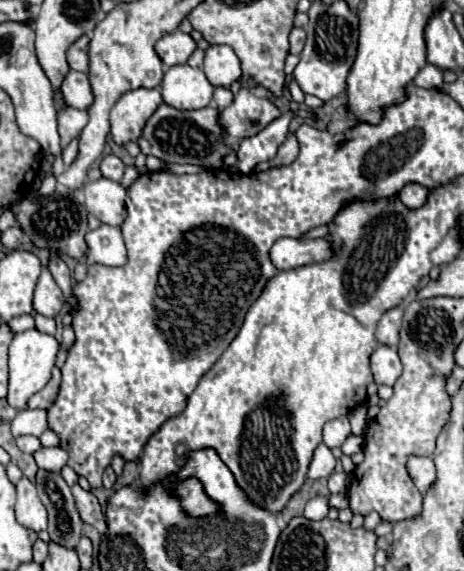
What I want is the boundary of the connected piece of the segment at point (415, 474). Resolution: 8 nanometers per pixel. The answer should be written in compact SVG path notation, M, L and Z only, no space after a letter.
M410 457L408 459L408 473L414 485L424 493L436 481L436 467L430 457Z

